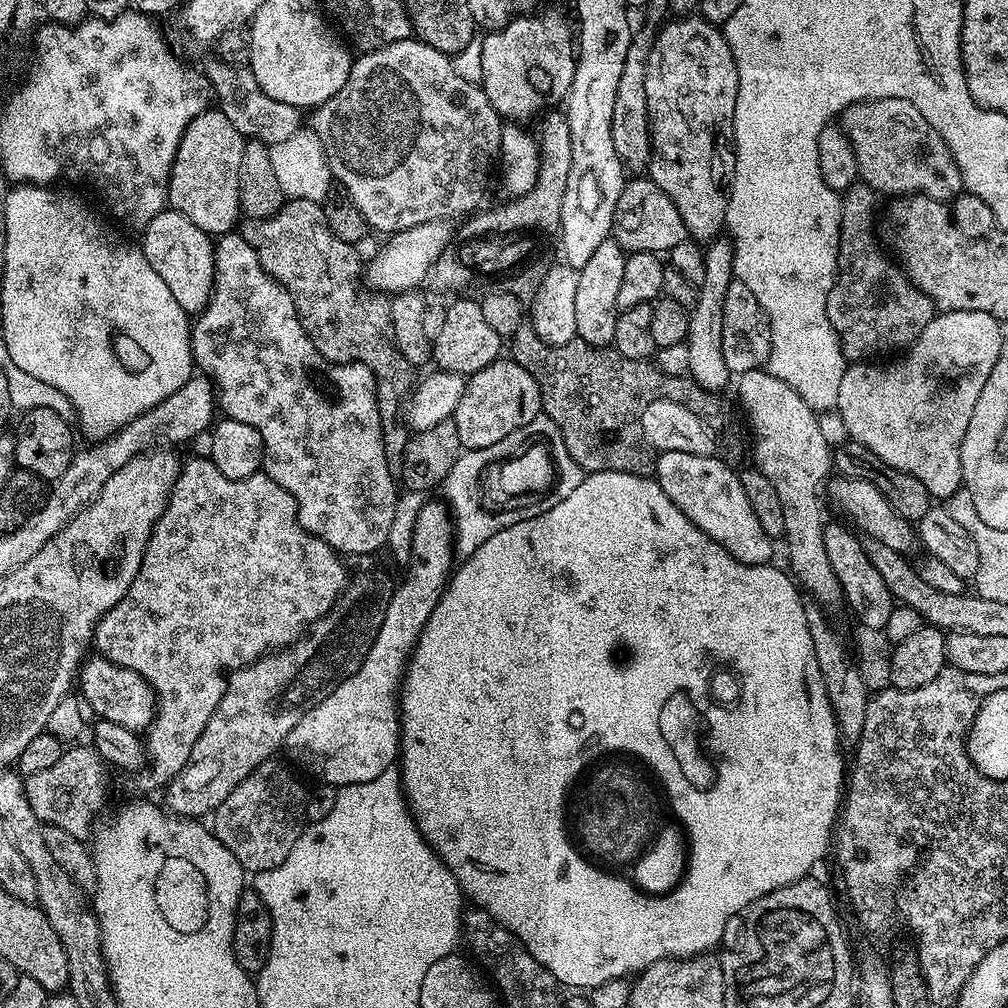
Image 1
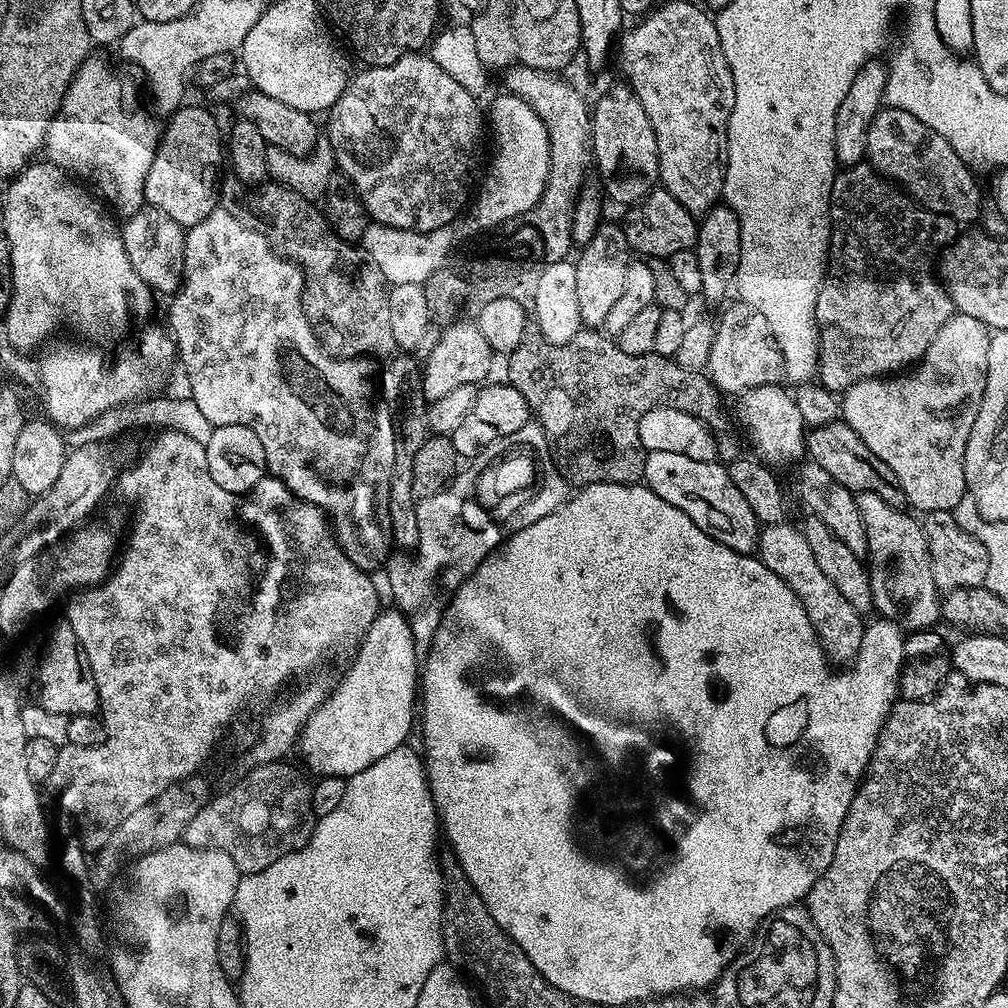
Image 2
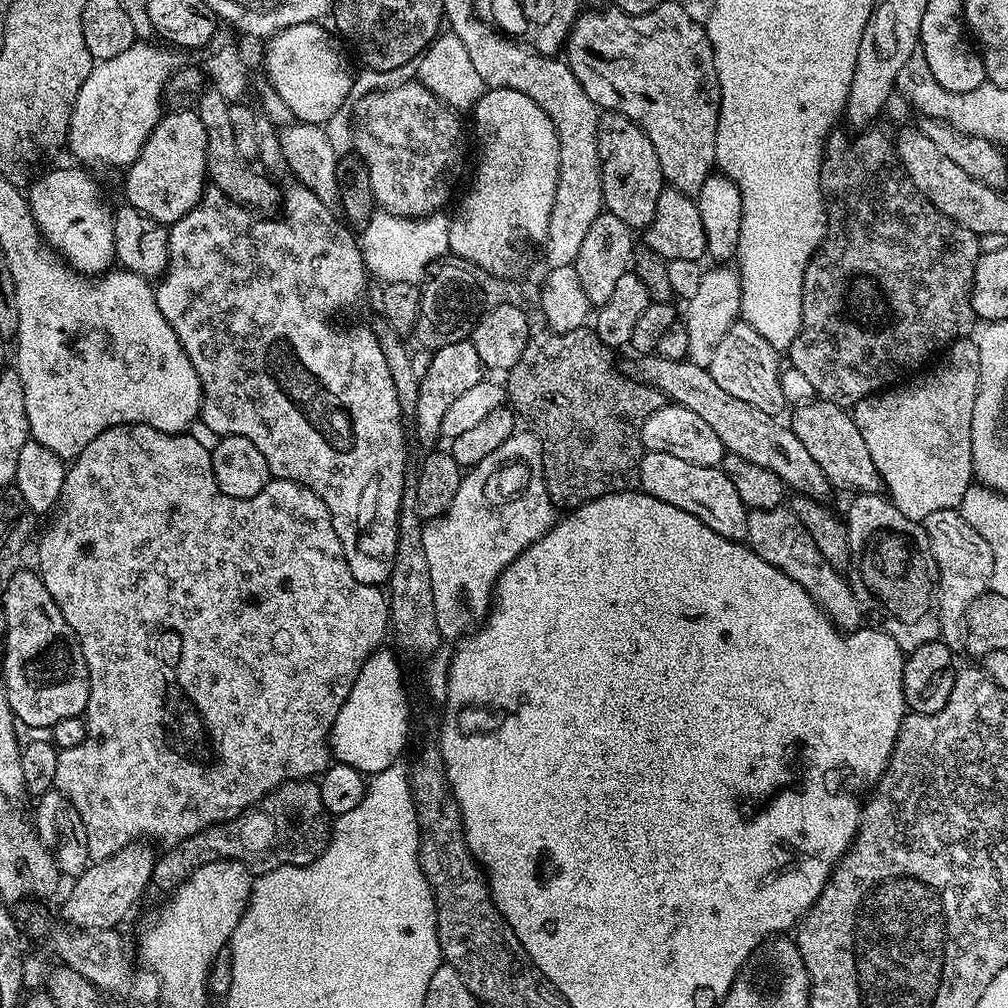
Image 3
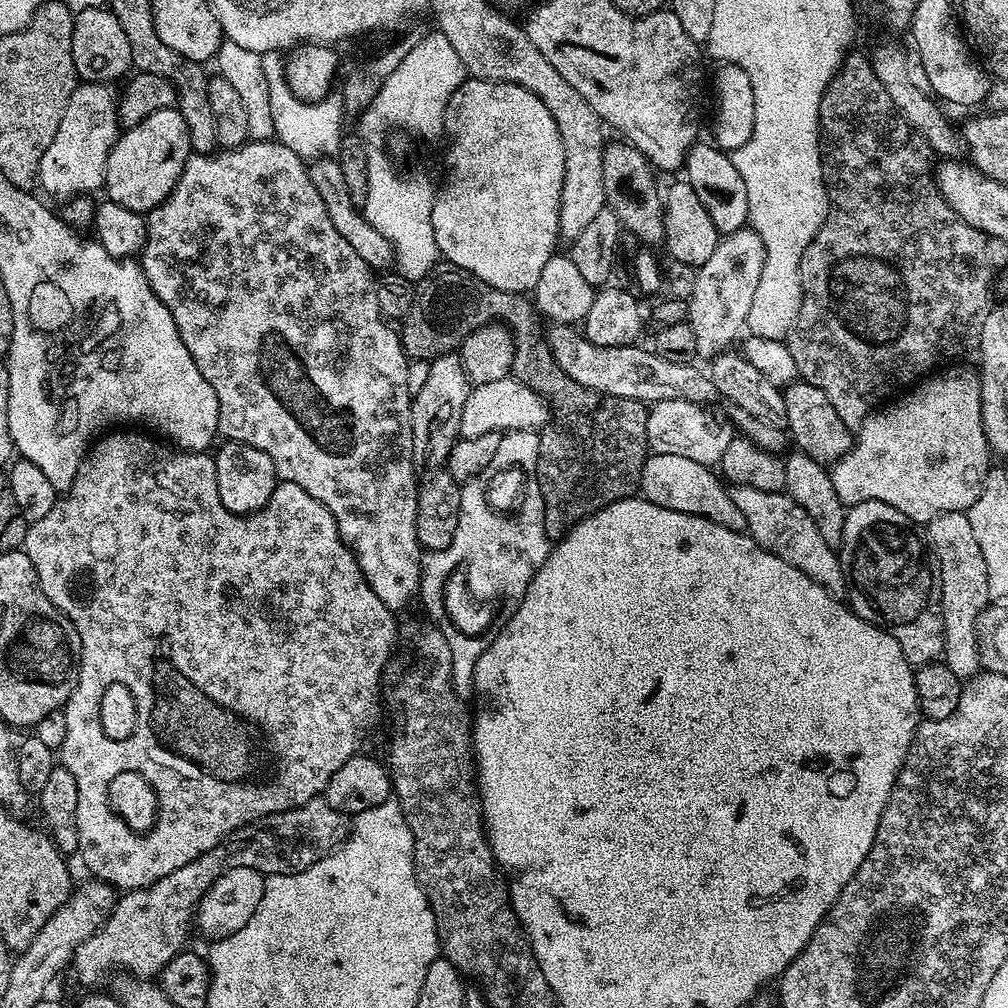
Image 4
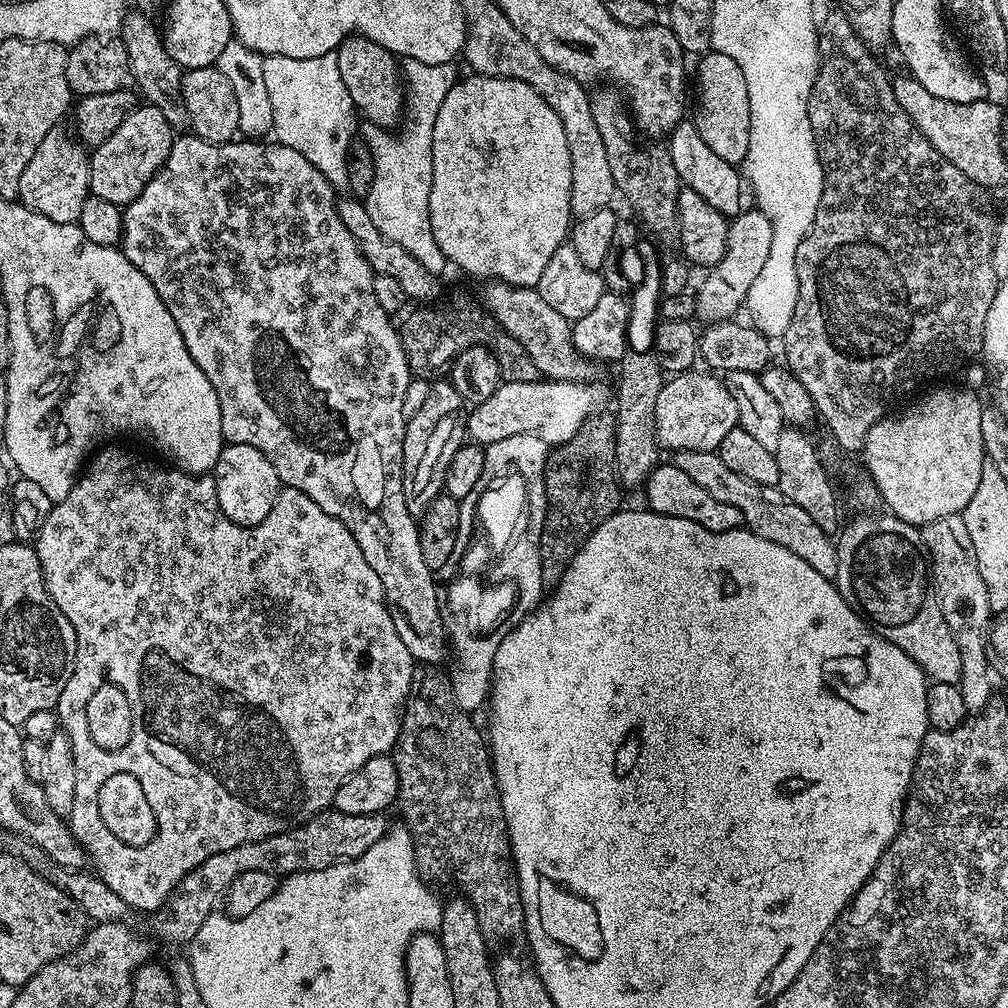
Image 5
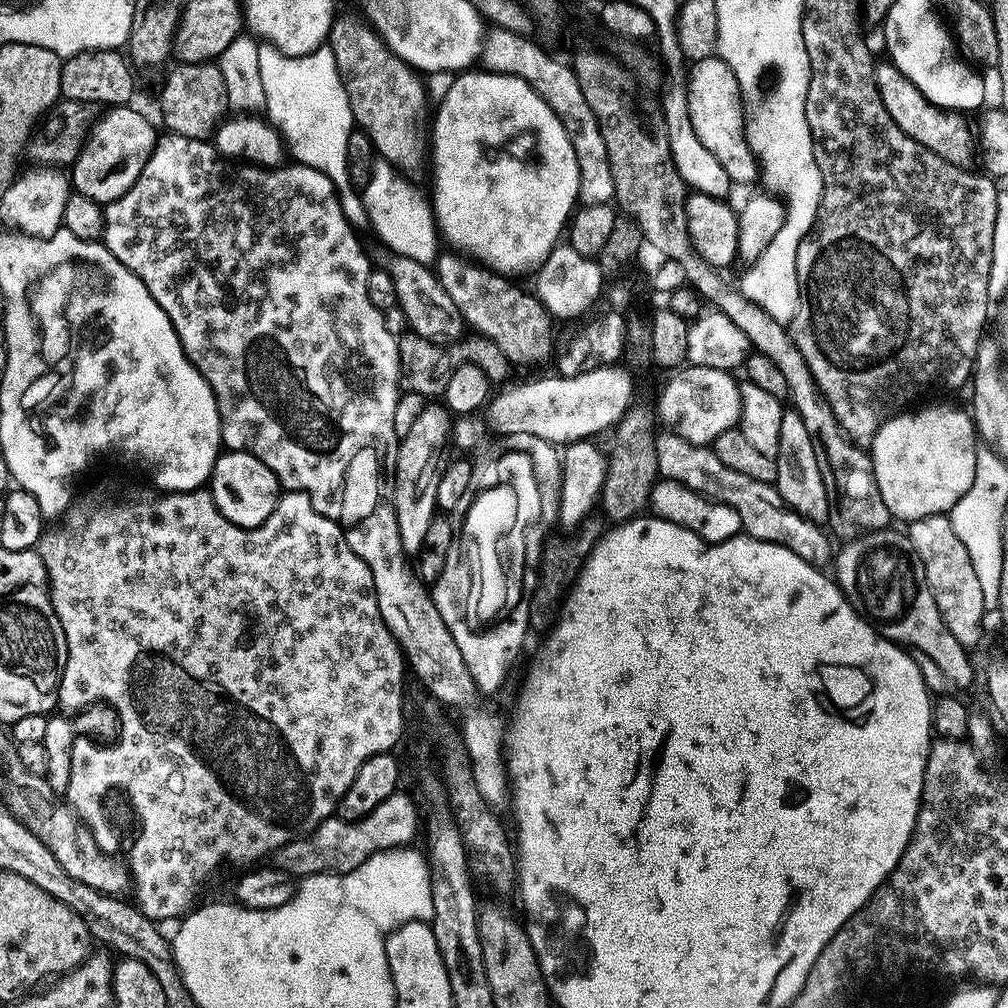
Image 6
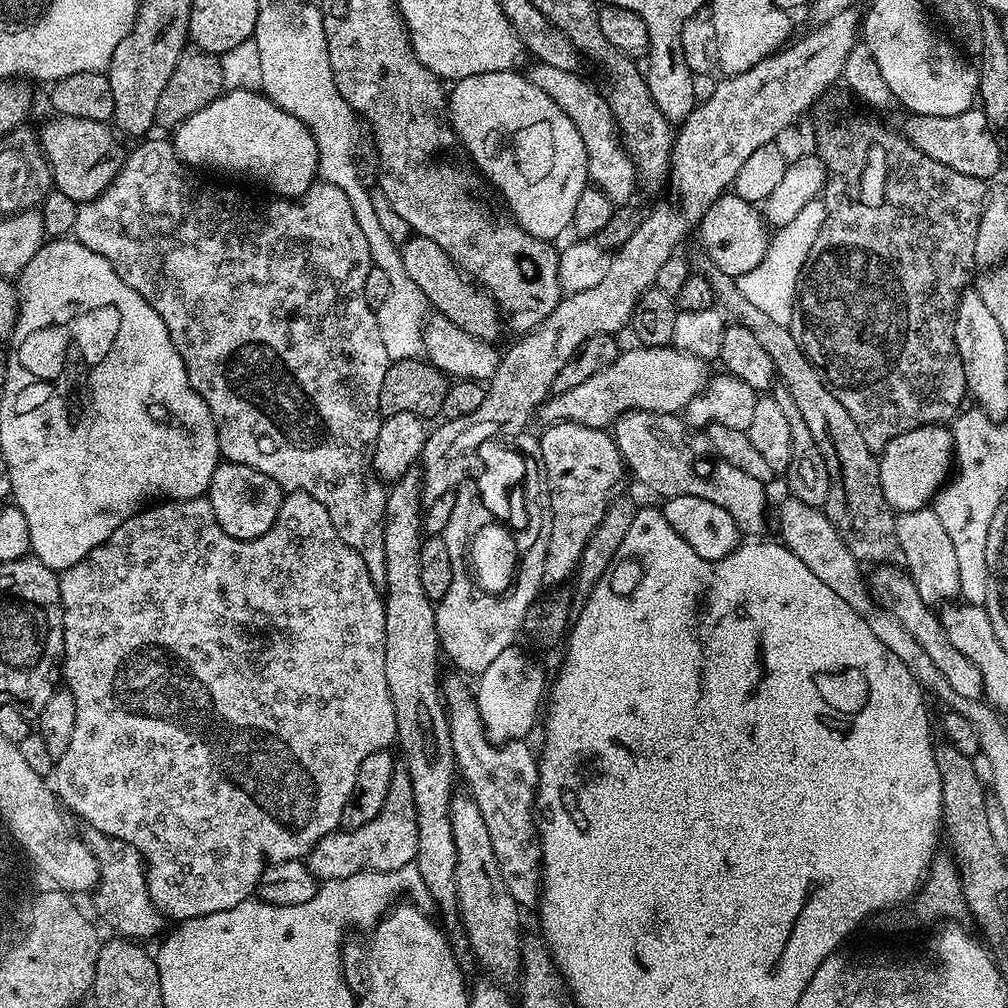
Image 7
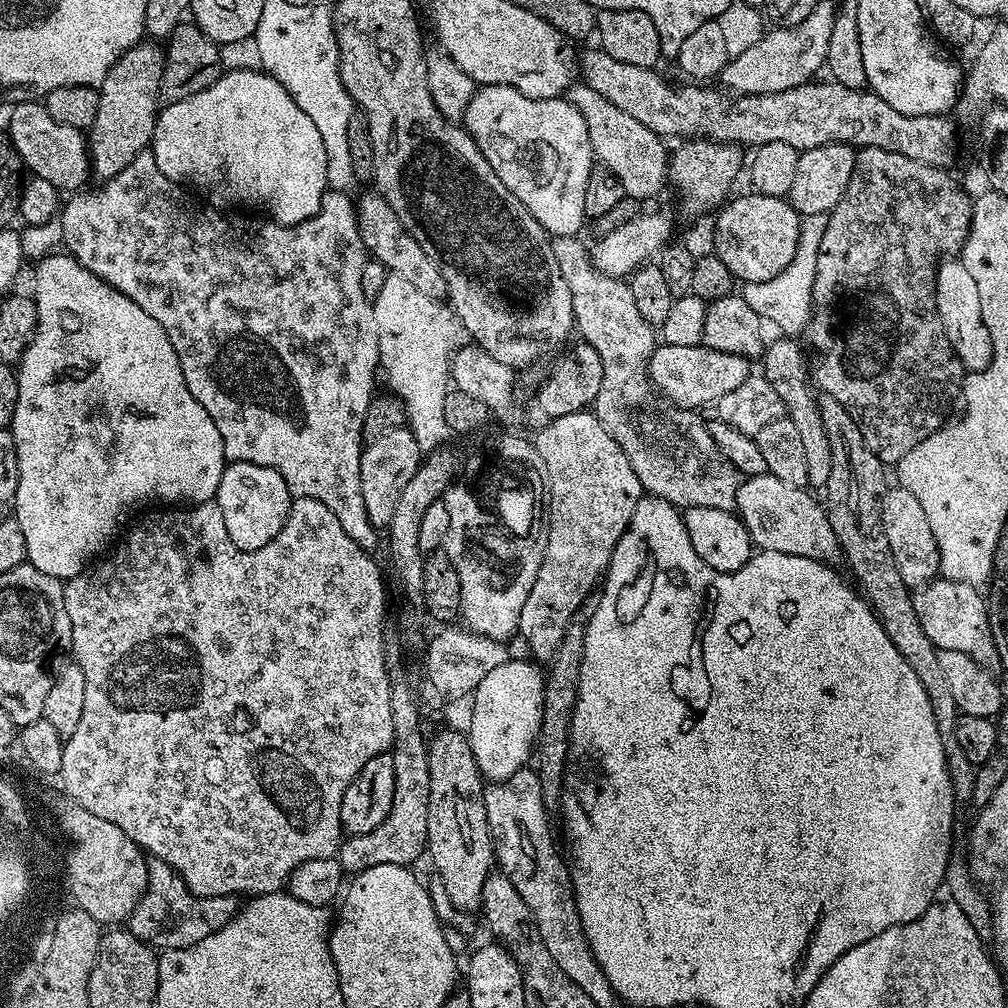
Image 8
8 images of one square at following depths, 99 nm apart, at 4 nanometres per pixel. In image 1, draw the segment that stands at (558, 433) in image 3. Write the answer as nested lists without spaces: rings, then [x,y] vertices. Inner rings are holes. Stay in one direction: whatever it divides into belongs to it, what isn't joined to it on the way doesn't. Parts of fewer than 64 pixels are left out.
[[[528,322],[518,326],[515,336],[511,337],[510,344],[512,344],[511,359],[536,379],[543,415],[549,416],[554,426],[558,426],[566,442],[566,450],[570,450],[570,458],[574,458],[574,462],[578,462],[580,468],[588,472],[625,472],[639,476],[652,476],[656,471],[656,456],[652,445],[644,439],[642,410],[646,410],[650,402],[659,400],[678,402],[678,406],[686,406],[686,410],[694,410],[706,426],[712,439],[715,455],[720,457],[723,464],[740,466],[745,463],[743,460],[746,428],[737,409],[732,409],[723,400],[725,397],[721,393],[707,392],[705,388],[698,386],[698,382],[691,376],[666,374],[661,368],[657,368],[652,360],[626,358],[618,354],[611,346],[599,348],[577,339],[565,344],[547,344],[542,342],[542,338],[538,338],[538,334]]]

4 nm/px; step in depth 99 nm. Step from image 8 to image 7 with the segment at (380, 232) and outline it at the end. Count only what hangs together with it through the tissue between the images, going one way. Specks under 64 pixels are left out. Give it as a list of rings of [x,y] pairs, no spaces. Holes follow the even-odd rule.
[[[412,234],[403,241],[400,254],[402,263],[406,266],[406,274],[410,274],[410,279],[418,286],[418,290],[422,290],[429,305],[439,315],[450,318],[450,322],[454,322],[474,338],[499,341],[502,313],[496,307],[495,300],[460,271],[460,267],[448,257],[446,250],[438,246],[438,242],[430,242],[430,238]]]

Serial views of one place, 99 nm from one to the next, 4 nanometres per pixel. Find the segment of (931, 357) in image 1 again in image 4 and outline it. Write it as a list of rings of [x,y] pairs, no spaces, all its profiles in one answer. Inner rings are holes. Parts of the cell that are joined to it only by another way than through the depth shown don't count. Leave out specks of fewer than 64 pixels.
[[[948,366],[943,370],[937,371],[935,374],[929,375],[915,386],[909,387],[899,398],[893,399],[891,402],[877,408],[876,411],[871,412],[860,423],[860,427],[854,436],[852,449],[842,459],[837,460],[835,464],[831,465],[830,468],[832,481],[834,482],[834,494],[838,494],[838,498],[845,506],[870,502],[871,500],[886,502],[886,506],[894,506],[894,510],[906,514],[906,518],[910,518],[920,526],[927,525],[928,521],[933,520],[935,516],[941,516],[947,512],[967,513],[968,508],[974,506],[974,502],[984,485],[984,479],[988,476],[988,469],[990,467],[988,456],[990,457],[990,449],[988,439],[984,433],[984,423],[982,422],[982,390],[980,389],[979,371],[975,367],[956,367],[960,366]]]

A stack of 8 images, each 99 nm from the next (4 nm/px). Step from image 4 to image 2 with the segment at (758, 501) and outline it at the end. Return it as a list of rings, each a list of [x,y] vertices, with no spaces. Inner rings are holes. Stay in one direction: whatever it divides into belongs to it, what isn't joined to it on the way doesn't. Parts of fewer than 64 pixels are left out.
[[[791,522],[763,525],[760,530],[758,559],[767,568],[774,570],[774,574],[778,574],[778,578],[782,578],[782,582],[786,582],[790,590],[794,590],[794,594],[798,594],[810,618],[812,629],[816,632],[820,648],[833,665],[847,665],[844,664],[847,660],[852,660],[855,656],[857,659],[861,655],[864,647],[865,617],[858,610],[854,610],[854,606],[850,606],[850,602],[846,602],[846,598],[838,594],[838,586],[834,586],[834,582],[830,582],[830,578],[822,574],[818,562],[814,562],[814,554],[810,551],[803,531],[797,525],[796,528]]]

